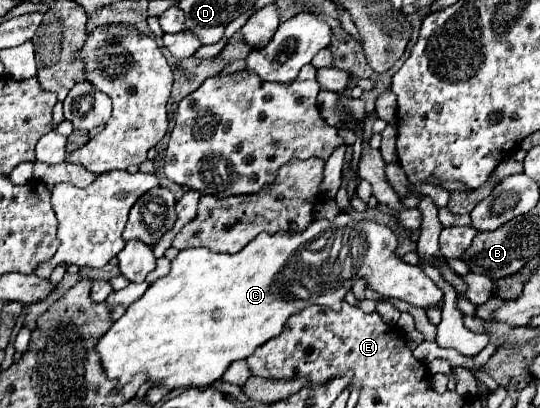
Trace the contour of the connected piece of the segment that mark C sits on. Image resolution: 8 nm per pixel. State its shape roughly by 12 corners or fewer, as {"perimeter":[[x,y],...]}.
{"perimeter":[[341,211],[183,249],[97,341],[117,391],[203,387],[355,279],[435,307],[395,233]]}

